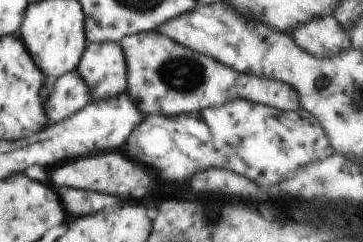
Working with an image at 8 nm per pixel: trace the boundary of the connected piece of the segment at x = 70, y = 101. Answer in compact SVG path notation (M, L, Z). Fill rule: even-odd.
M75 70L56 80L53 91L43 102L43 112L49 124L57 124L73 116L81 108L85 108L89 100L91 100L89 88L85 80L79 76L79 72Z

